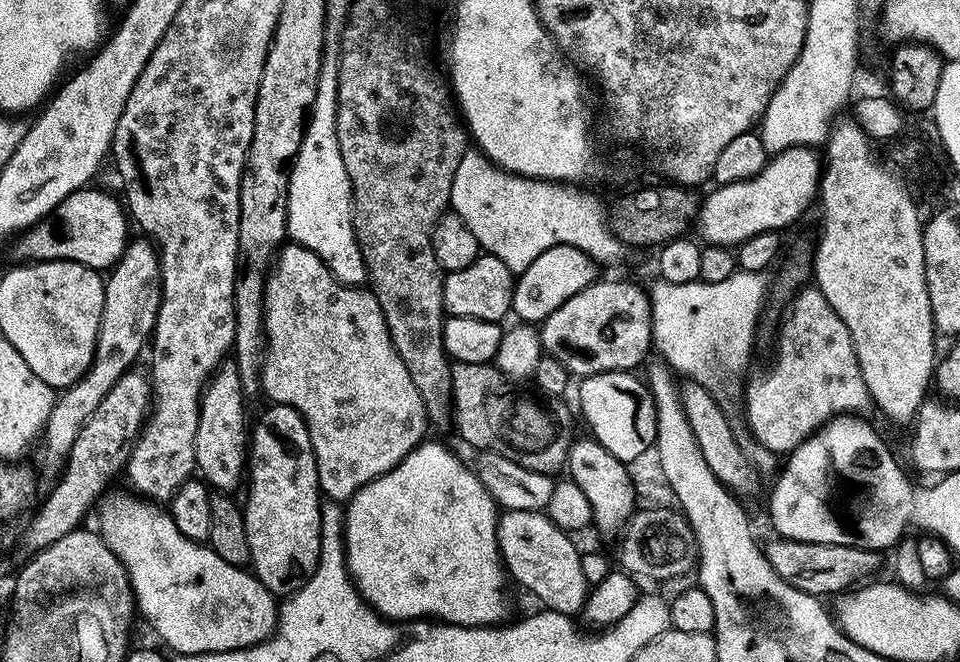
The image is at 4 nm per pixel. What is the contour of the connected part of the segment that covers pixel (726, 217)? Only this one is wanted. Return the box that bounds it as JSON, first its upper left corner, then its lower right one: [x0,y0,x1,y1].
[696,147,822,246]

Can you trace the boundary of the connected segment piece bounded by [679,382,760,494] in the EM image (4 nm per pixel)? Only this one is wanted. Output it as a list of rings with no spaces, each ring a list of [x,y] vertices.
[[[688,382],[685,385],[685,388],[683,385],[679,389],[680,401],[710,470],[723,482],[724,487],[733,493],[754,491],[760,484],[760,476],[756,473],[755,466],[744,457],[744,452],[740,449],[735,434],[728,429],[728,416],[720,409],[719,402],[712,397],[715,395],[703,384]]]

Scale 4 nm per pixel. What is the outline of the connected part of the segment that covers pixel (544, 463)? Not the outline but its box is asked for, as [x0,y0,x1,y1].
[452,363,574,474]

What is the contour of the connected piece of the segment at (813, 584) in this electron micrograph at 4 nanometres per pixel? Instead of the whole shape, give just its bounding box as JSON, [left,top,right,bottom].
[762,538,881,598]

